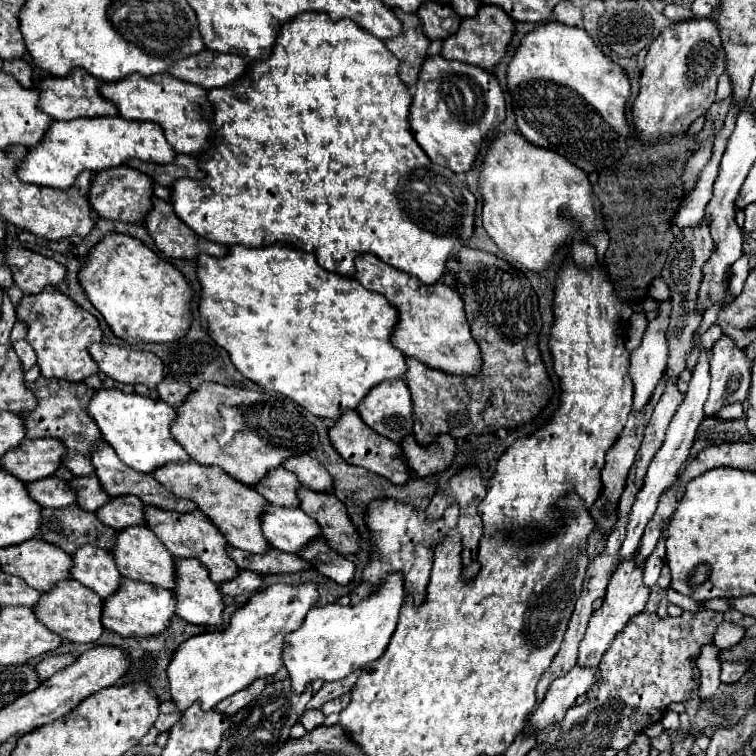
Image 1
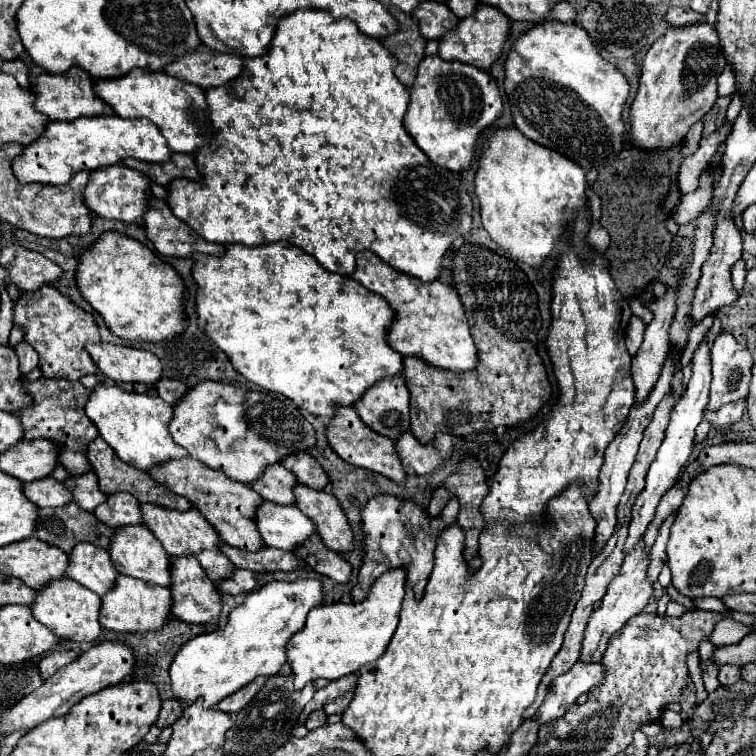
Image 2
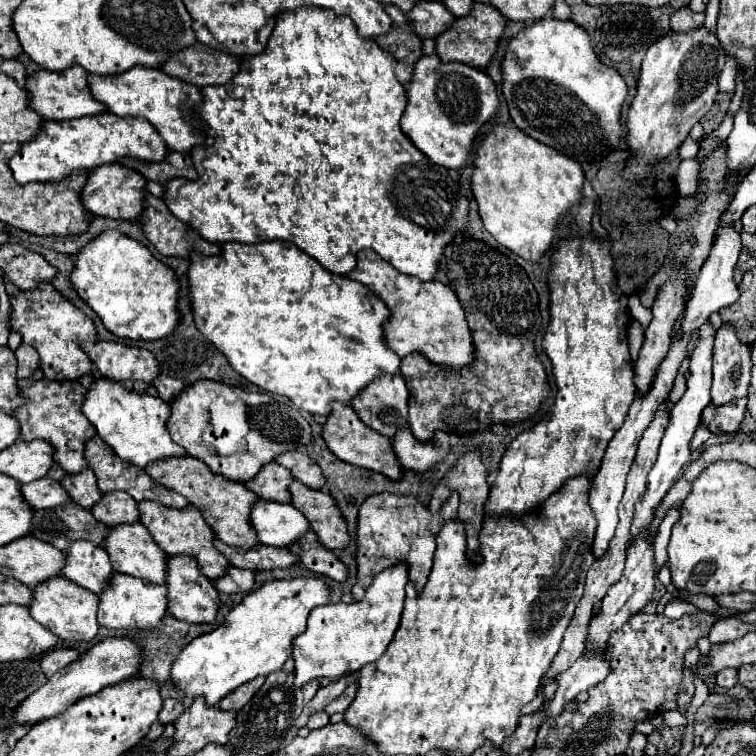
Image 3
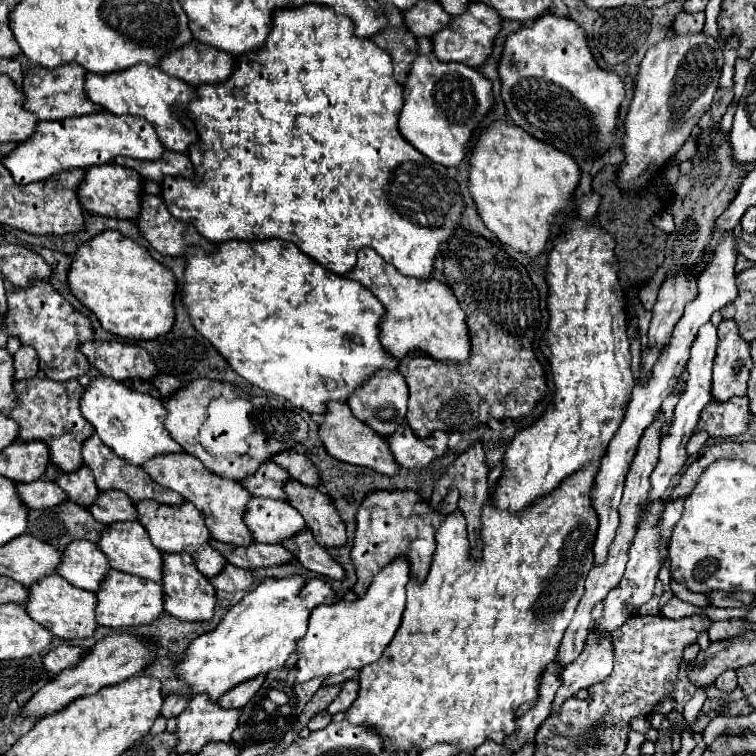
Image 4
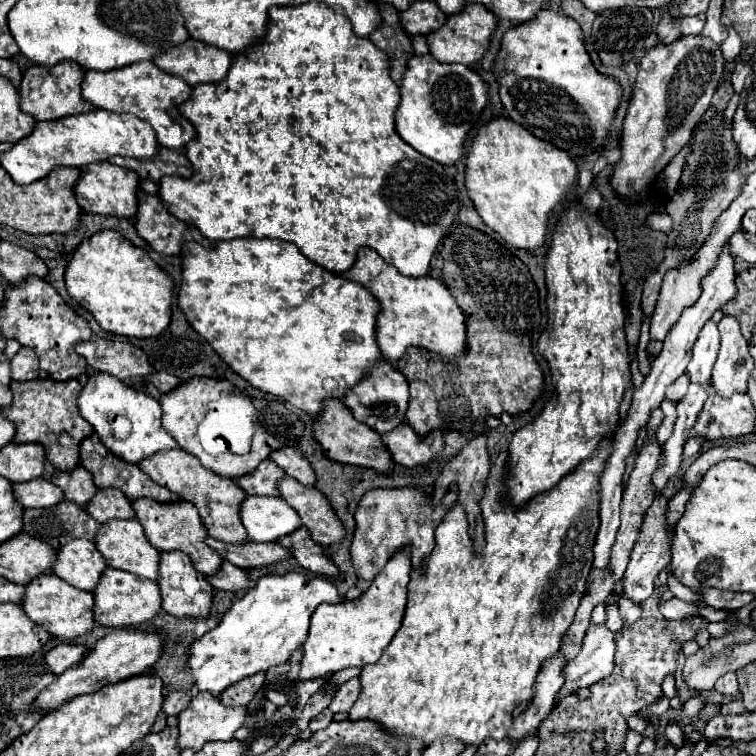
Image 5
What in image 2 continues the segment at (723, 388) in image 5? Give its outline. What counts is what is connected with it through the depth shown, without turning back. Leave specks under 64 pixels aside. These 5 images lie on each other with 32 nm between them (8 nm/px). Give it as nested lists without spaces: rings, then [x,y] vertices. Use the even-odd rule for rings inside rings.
[[[720,332],[712,346],[712,388],[706,404],[708,412],[716,412],[724,404],[744,400],[748,396],[752,356],[740,346],[732,334]]]

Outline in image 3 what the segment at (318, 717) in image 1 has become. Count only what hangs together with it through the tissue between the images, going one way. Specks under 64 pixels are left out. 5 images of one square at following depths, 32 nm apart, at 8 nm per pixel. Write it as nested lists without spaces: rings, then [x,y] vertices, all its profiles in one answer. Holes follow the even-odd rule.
[[[320,710],[320,712],[314,712],[314,714],[310,716],[310,720],[308,720],[306,728],[308,728],[308,730],[316,730],[316,728],[326,726],[328,722],[330,722],[330,716],[328,716],[324,710]]]

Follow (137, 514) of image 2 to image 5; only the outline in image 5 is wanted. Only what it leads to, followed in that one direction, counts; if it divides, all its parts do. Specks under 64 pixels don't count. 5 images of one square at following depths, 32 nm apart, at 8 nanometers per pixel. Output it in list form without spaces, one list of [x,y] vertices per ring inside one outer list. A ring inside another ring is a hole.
[[[116,488],[98,490],[94,500],[90,500],[88,506],[84,506],[84,508],[100,524],[104,524],[104,522],[108,522],[112,518],[116,518],[116,520],[136,518],[132,502],[124,496],[124,492],[120,492]]]

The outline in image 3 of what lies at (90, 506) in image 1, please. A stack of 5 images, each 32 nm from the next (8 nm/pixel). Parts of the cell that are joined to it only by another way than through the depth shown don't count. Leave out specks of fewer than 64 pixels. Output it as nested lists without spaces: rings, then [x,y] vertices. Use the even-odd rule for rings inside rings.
[[[88,468],[80,474],[68,474],[60,480],[60,484],[64,484],[64,488],[68,490],[68,494],[72,496],[72,502],[80,504],[82,508],[90,510],[94,504],[98,504],[102,500],[102,492],[98,490],[96,484],[96,476],[94,472]]]

